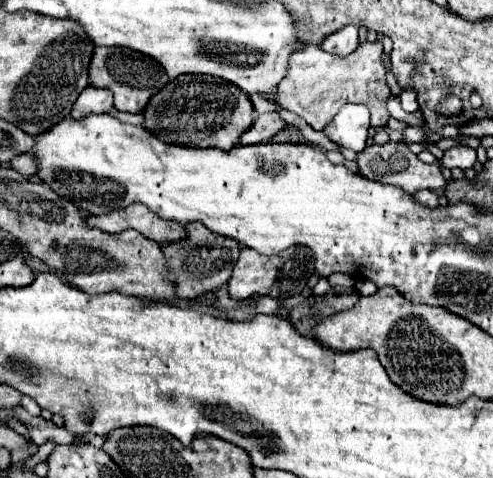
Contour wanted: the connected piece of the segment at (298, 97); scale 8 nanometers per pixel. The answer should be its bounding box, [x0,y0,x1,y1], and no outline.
[275,41,391,131]

